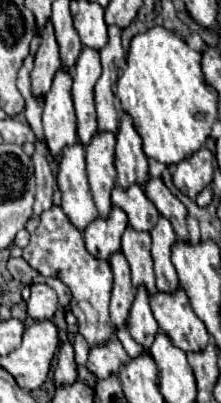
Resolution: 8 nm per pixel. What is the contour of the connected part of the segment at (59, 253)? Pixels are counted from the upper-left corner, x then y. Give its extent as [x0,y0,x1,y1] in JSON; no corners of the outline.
[22,206,112,344]

